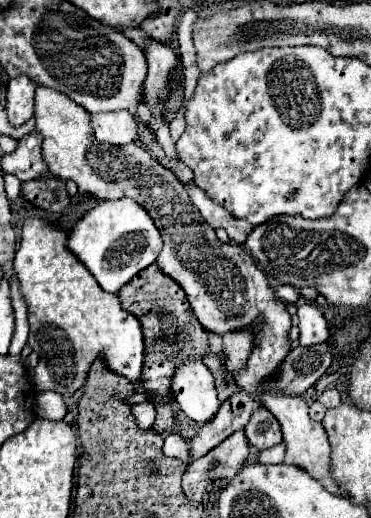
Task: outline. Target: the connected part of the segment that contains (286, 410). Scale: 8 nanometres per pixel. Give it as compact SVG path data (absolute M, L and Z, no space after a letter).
M265 394L261 396L261 404L265 408L271 410L271 414L275 414L275 418L279 420L281 424L281 430L283 430L283 442L287 446L287 454L285 454L285 460L283 464L295 464L295 466L301 466L303 470L307 470L323 488L327 488L329 492L333 494L339 494L339 496L345 496L349 498L347 492L343 492L339 486L337 486L337 480L331 476L331 448L329 448L329 442L327 442L327 434L321 426L321 422L315 422L309 418L307 410L307 402L301 398L301 396L271 396L271 394Z

